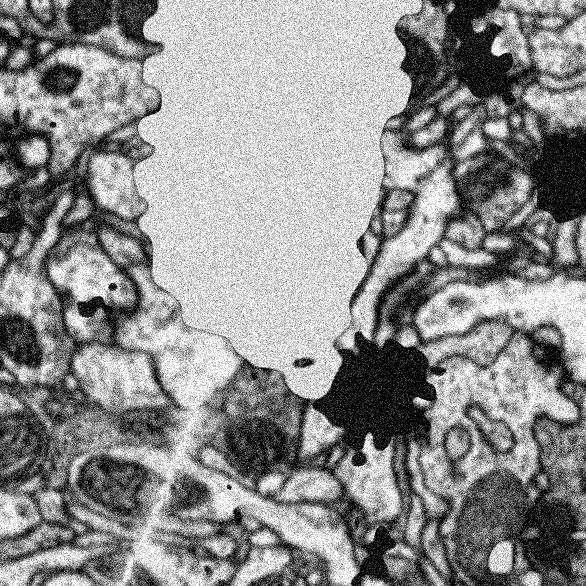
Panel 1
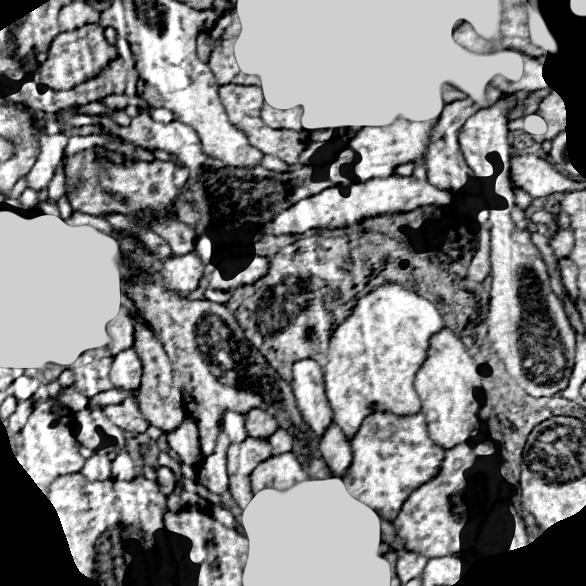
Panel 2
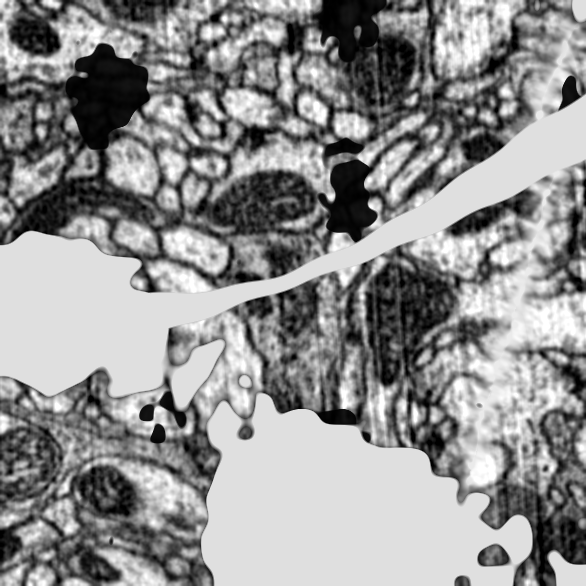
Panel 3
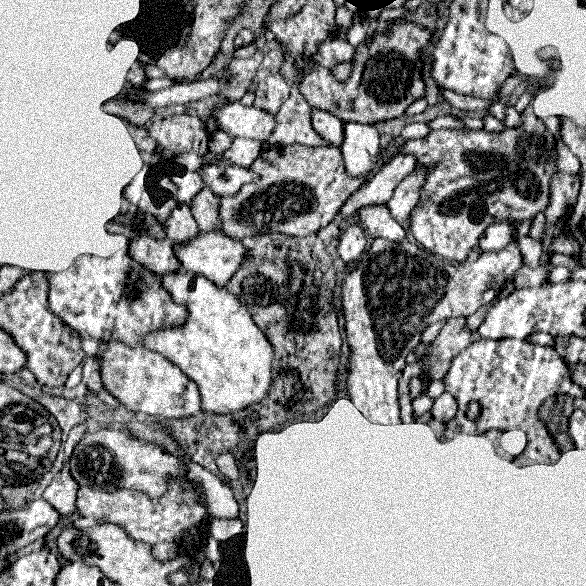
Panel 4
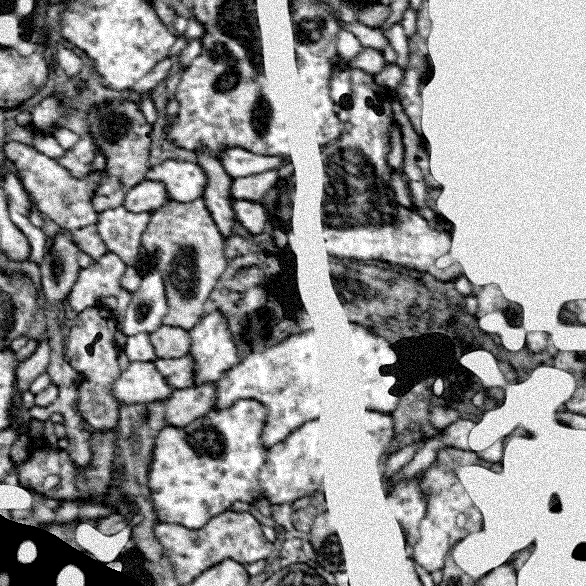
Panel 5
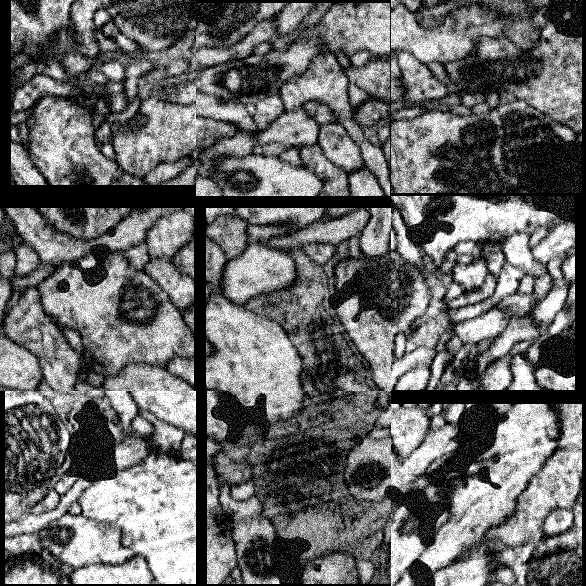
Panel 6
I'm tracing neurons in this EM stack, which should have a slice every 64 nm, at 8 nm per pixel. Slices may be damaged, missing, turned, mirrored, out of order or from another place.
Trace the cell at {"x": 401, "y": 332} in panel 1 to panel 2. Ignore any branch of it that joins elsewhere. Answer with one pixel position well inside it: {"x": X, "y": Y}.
{"x": 273, "y": 163}

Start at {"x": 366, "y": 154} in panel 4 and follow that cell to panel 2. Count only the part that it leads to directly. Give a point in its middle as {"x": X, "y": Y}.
{"x": 119, "y": 334}

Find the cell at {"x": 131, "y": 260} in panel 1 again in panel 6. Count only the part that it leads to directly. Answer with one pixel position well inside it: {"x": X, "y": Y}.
{"x": 180, "y": 288}

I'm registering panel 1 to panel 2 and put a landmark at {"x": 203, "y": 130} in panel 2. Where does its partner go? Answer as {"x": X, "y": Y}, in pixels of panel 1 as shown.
{"x": 481, "y": 294}

